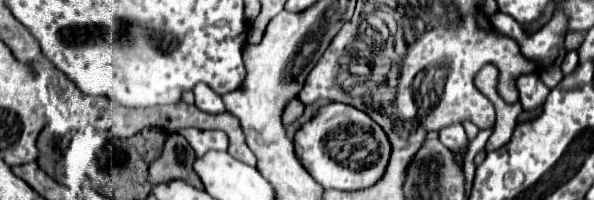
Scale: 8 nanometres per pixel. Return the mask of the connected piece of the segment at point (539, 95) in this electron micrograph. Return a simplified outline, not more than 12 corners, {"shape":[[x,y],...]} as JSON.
{"shape":[[539,74],[517,78],[519,102],[523,110],[541,108],[549,88]]}

